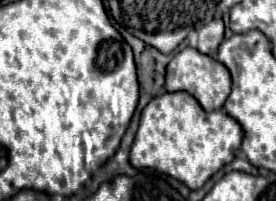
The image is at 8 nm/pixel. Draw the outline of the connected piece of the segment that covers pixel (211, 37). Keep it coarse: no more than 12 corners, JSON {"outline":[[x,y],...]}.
{"outline":[[212,19],[200,31],[198,51],[216,57],[224,39],[222,19]]}

